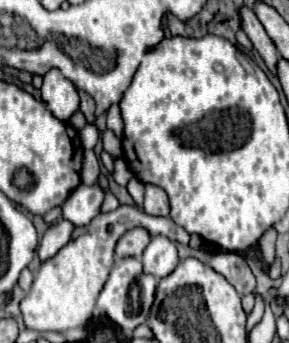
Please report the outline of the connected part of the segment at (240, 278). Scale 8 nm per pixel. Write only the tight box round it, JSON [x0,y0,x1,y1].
[210,252,256,296]

